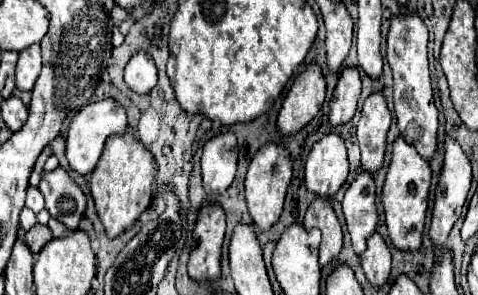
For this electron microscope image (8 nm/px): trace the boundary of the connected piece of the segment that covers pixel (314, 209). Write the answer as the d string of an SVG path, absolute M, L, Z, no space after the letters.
M313 199L307 207L303 225L307 229L317 227L323 233L321 239L321 247L319 247L319 263L327 265L333 259L337 259L341 245L343 245L343 233L341 233L341 225L339 219L333 211L331 199Z

